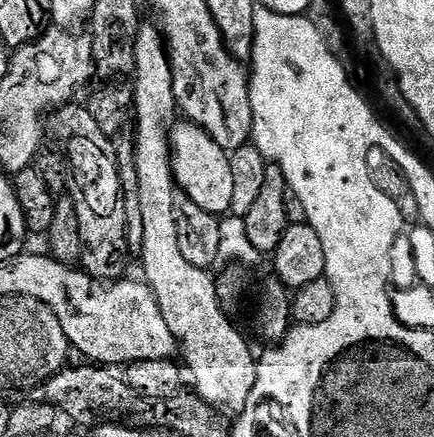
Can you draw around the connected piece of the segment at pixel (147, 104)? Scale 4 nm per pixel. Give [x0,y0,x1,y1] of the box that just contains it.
[133,24,257,415]

